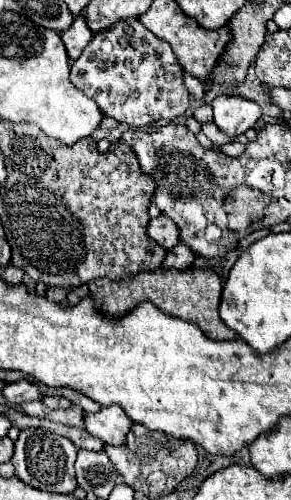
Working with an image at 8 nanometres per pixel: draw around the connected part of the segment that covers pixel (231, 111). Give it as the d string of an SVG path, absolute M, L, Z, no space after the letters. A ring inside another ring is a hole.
M219 94L213 102L213 122L225 136L239 136L247 128L253 128L261 116L259 104L247 100L243 96L227 96Z

